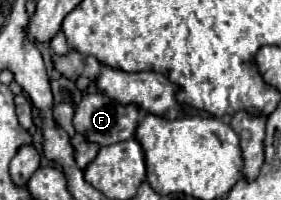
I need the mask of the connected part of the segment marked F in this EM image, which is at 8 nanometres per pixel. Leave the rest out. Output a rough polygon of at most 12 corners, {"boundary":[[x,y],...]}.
{"boundary":[[101,92],[75,106],[73,126],[89,142],[135,138],[139,108]]}

